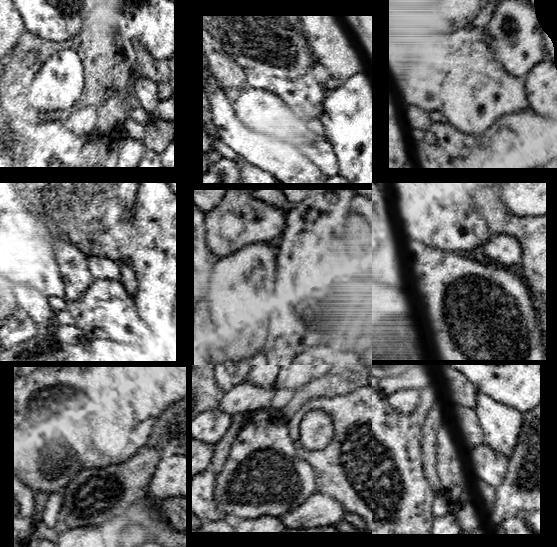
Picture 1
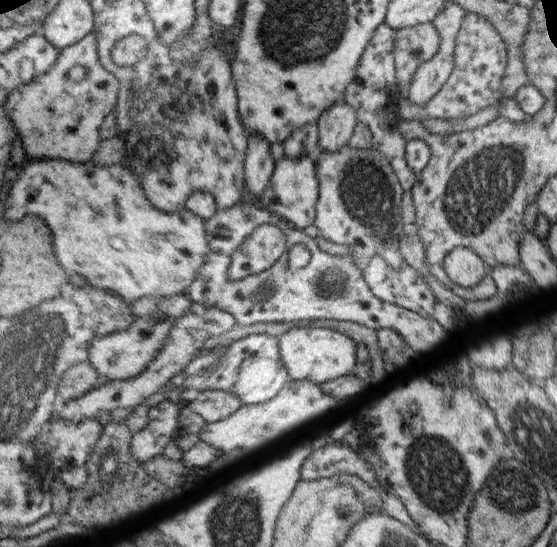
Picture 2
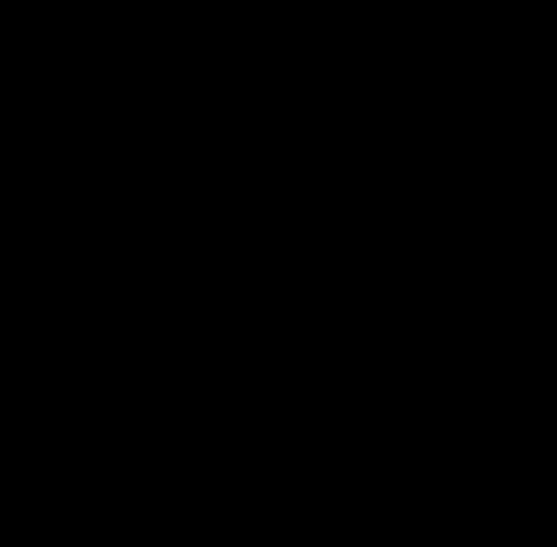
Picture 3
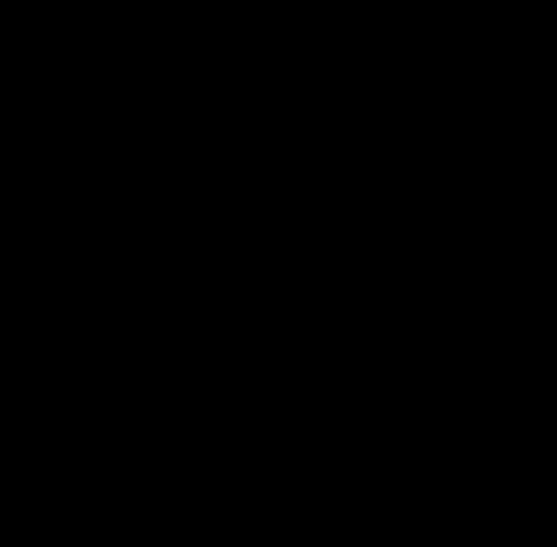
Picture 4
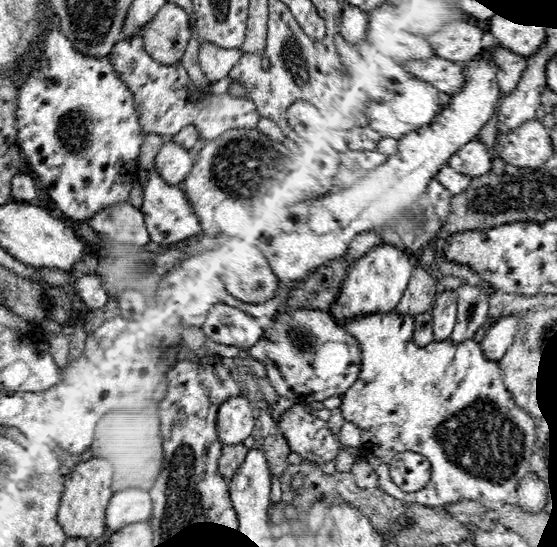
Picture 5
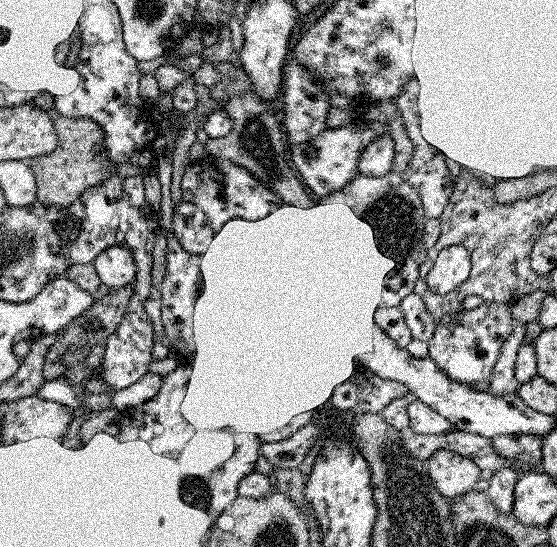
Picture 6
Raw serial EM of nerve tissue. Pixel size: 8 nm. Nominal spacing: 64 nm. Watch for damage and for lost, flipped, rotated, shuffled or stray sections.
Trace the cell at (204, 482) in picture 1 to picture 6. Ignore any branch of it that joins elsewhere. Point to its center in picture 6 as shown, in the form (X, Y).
(503, 382)

